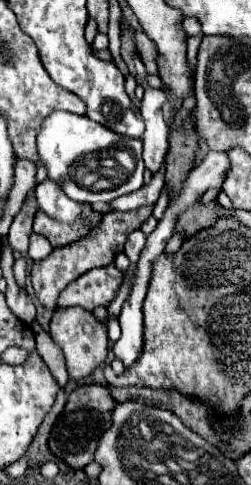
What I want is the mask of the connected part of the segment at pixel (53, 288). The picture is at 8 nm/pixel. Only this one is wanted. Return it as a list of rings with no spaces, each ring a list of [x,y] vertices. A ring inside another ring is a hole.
[[[151,204],[141,206],[137,210],[129,210],[129,212],[109,212],[103,216],[101,224],[95,226],[85,238],[69,246],[55,248],[45,260],[35,262],[31,268],[31,280],[33,280],[35,296],[39,298],[41,306],[45,306],[47,310],[57,310],[57,298],[61,290],[65,290],[65,286],[69,286],[73,280],[77,280],[81,274],[85,274],[91,268],[101,268],[115,262],[115,256],[123,252],[123,244],[129,232],[137,230],[151,216],[151,212],[153,212]]]

